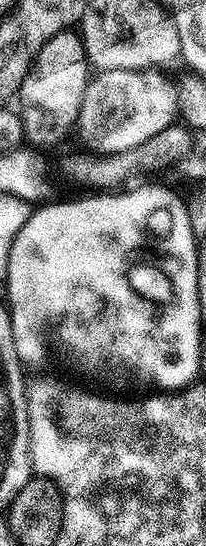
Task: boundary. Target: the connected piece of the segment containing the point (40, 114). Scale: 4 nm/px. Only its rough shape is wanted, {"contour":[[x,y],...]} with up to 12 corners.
{"contour":[[77,30],[47,41],[16,96],[25,142],[75,130],[92,68]]}

